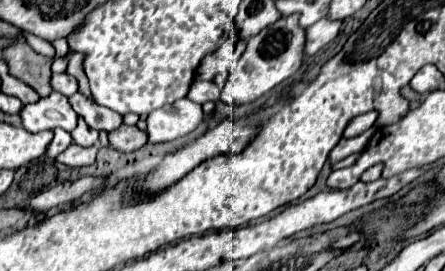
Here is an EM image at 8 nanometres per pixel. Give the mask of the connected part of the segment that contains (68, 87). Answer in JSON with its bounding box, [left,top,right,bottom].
[52,74,78,96]

